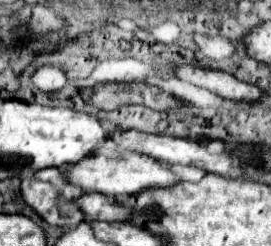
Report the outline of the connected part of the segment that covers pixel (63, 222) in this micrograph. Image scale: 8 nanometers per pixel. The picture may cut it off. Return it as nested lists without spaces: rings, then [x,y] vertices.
[[[48,167],[30,179],[22,179],[20,191],[24,201],[50,225],[72,229],[86,219],[82,209],[76,209],[76,199],[84,195],[84,189],[72,185],[58,167]]]

